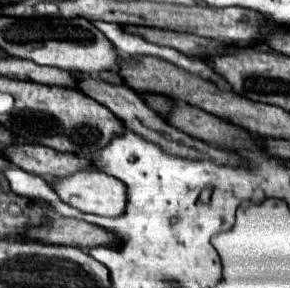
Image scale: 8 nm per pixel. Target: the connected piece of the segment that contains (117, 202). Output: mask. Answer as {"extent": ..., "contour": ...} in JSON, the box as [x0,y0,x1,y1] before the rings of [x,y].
{"extent":[51,171,125,217],"contour":[[[77,171],[65,177],[53,177],[51,187],[67,205],[101,217],[119,217],[125,213],[125,185],[99,171]]]}

